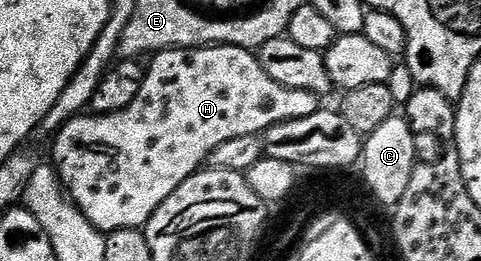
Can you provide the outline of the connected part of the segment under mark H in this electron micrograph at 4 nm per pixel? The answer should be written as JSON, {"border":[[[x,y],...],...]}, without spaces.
{"border":[[[217,44],[206,48],[171,48],[165,52],[155,53],[151,57],[152,65],[149,63],[146,68],[146,75],[142,82],[142,90],[138,92],[138,98],[126,106],[126,110],[118,110],[109,116],[97,116],[95,114],[81,114],[75,116],[73,120],[68,120],[60,127],[56,133],[52,144],[51,163],[56,172],[60,175],[60,183],[64,185],[65,192],[68,193],[73,204],[80,209],[80,212],[96,227],[97,230],[105,234],[126,230],[127,228],[143,229],[147,225],[148,219],[156,213],[158,206],[182,186],[195,172],[201,171],[211,161],[214,150],[222,146],[222,142],[230,142],[233,138],[242,138],[242,134],[263,134],[270,126],[290,122],[298,118],[310,118],[310,114],[321,111],[321,97],[310,94],[306,90],[290,90],[286,86],[278,86],[266,70],[262,70],[256,52],[247,52],[245,48],[235,48],[229,44]]]}

